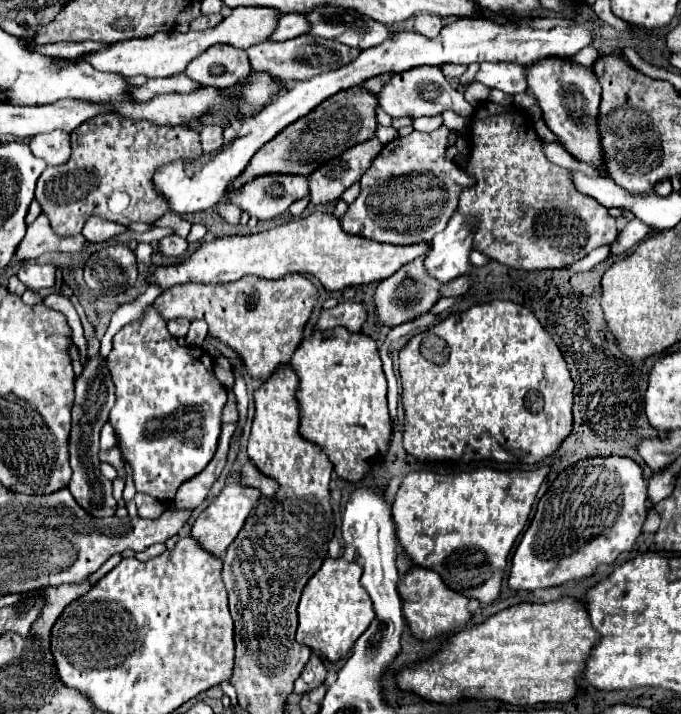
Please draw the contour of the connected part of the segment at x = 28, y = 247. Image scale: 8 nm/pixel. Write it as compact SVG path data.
M42 212L30 226L16 250L16 258L20 260L34 260L46 252L80 252L84 250L86 238L82 234L74 236L60 236L52 230L48 216Z

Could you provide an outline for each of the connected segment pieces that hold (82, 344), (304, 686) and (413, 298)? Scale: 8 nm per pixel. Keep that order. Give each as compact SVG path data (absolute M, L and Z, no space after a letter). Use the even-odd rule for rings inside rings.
M52 294L52 296L44 298L44 304L46 304L48 308L52 308L52 310L62 312L62 314L68 318L68 324L70 324L72 330L74 330L72 338L78 340L76 348L80 350L80 362L82 362L82 366L84 366L84 364L86 364L86 356L88 356L88 352L86 352L86 350L88 350L88 342L86 342L86 338L84 338L82 322L80 322L80 316L78 316L74 304L72 304L66 296L62 296L62 294Z
M312 652L312 656L310 656L308 664L304 666L300 678L296 680L294 692L296 692L296 694L306 694L308 690L318 688L320 684L324 684L324 678L326 678L326 668L324 668L322 660L318 658L318 654Z
M418 258L416 262L404 264L396 274L392 274L386 280L380 280L374 292L374 316L376 316L376 324L378 326L400 326L404 322L412 322L414 318L426 314L438 300L440 300L440 286L442 282L438 282L436 278L432 278L426 268L422 258Z

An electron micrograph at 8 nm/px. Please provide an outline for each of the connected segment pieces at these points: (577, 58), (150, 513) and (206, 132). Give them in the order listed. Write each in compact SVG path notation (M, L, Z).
M586 46L578 54L574 54L574 56L568 58L568 62L578 64L578 66L594 66L596 60L598 60L598 50L594 46Z
M142 492L135 494L134 502L138 509L138 516L141 518L156 518L166 510L166 506L160 500L156 500L148 494L142 494Z
M204 126L200 130L200 138L202 138L202 150L206 154L218 150L222 144L224 144L224 136L222 136L222 130L216 128L216 126Z

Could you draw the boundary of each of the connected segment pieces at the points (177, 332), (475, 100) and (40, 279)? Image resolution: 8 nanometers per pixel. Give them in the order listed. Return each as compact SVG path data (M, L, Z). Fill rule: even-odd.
M174 318L174 320L170 320L167 323L167 328L170 330L170 334L174 336L174 338L184 338L186 334L188 334L188 320L184 320L184 318Z
M472 82L472 84L466 88L464 98L466 98L472 106L476 106L476 104L482 104L482 102L488 98L488 94L490 94L490 88L488 88L488 86L484 86L484 84L480 84L480 82Z
M24 264L18 270L18 278L30 288L30 290L40 290L40 288L50 288L56 282L56 266L52 264Z

